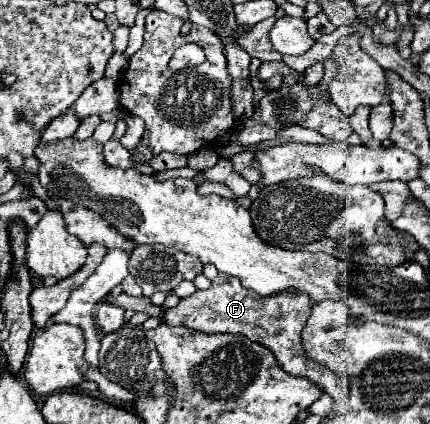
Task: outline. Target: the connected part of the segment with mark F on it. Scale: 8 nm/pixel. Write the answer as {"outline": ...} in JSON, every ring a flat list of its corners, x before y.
{"outline":[[218,274,208,290,196,290,192,296,182,298,174,308,164,310,164,322,188,326,192,330,200,330,206,334,230,332,230,334,246,336,262,346,268,346,268,350,274,352,278,364,288,374,302,376,316,382,326,394,332,396,332,400,346,398,348,382,342,380,342,376,338,376,336,372,332,374,332,370,328,370,324,364,308,358,304,352,300,334,306,326,310,310,312,308,308,296,270,296,268,300,256,300,252,292,242,288,240,280,228,274]]}

